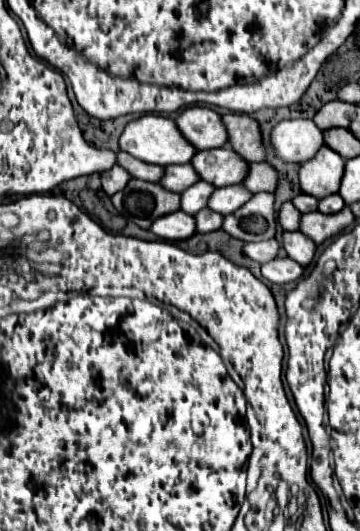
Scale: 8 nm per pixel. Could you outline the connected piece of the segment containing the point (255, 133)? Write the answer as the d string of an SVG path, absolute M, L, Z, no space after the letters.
M225 114L223 122L229 132L229 142L237 154L241 154L247 162L265 160L265 144L257 120L247 114Z

